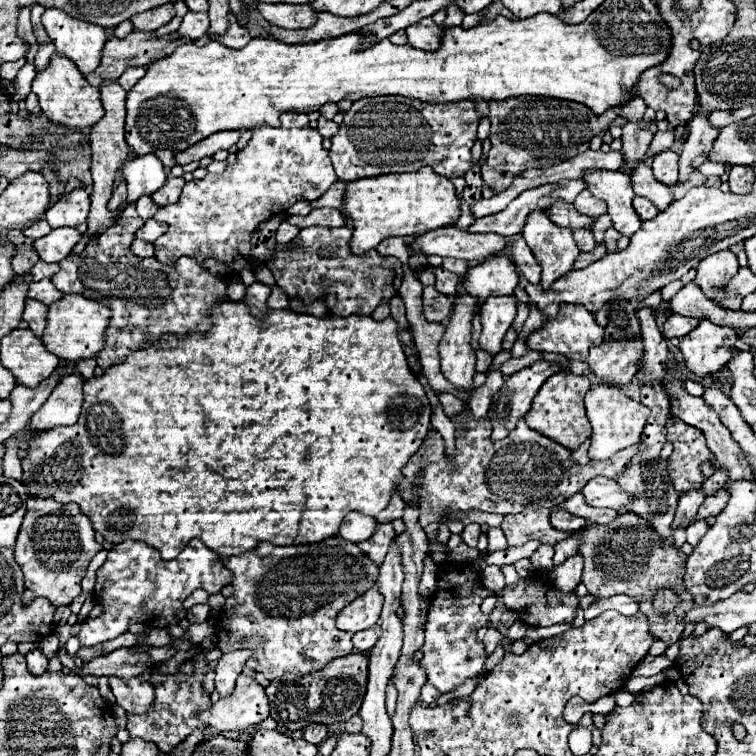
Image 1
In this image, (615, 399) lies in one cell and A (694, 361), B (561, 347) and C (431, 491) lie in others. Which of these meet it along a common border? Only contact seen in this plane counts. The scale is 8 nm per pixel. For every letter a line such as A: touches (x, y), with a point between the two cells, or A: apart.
A: apart
B: apart
C: touches (615, 453)

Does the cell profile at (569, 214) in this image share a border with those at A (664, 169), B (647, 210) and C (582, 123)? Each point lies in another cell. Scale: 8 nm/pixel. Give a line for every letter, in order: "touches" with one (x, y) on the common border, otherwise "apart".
A: apart
B: apart
C: apart

